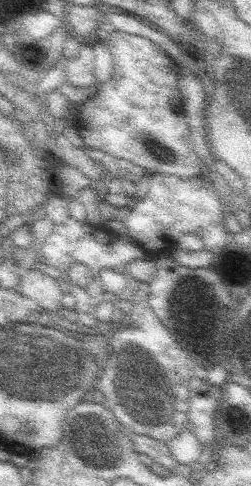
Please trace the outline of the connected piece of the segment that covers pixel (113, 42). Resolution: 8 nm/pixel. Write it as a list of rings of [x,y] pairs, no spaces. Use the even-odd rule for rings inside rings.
[[[110,32],[104,40],[114,64],[112,78],[98,84],[96,94],[82,102],[74,128],[86,148],[98,148],[112,158],[130,160],[152,174],[192,180],[200,174],[202,162],[192,150],[190,126],[182,112],[180,66],[172,64],[164,50],[144,36]]]

